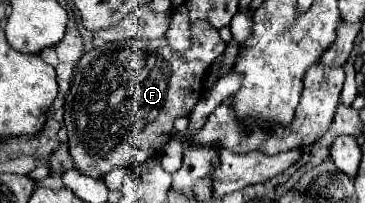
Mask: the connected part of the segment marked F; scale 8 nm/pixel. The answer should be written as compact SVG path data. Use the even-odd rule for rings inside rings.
M208 20L192 24L192 38L196 44L188 52L172 52L164 38L134 38L100 44L80 58L64 102L70 156L80 174L104 180L114 168L129 168L134 160L144 162L160 154L166 144L162 136L174 136L174 120L198 104L206 72L226 50L226 42Z

